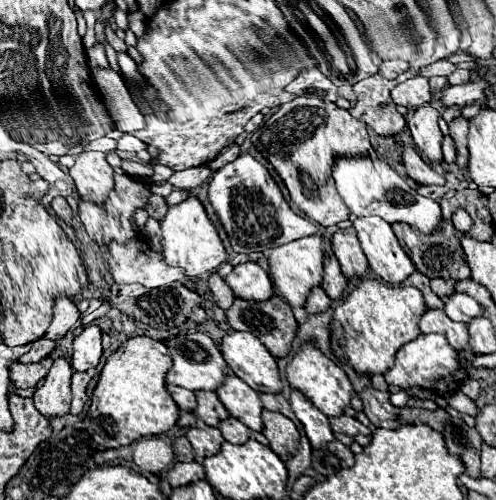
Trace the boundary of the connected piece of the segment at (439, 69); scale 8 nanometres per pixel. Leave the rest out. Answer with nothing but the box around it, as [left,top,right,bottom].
[421,61,457,79]

